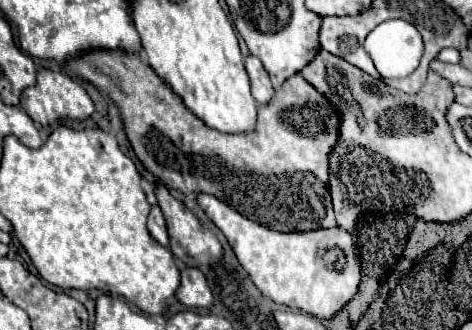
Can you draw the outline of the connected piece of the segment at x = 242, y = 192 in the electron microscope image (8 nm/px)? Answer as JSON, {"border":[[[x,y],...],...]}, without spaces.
{"border":[[[122,50],[90,52],[66,62],[62,68],[92,82],[100,92],[116,102],[138,160],[168,188],[180,190],[182,194],[212,194],[242,216],[276,232],[310,232],[336,226],[328,188],[328,158],[340,138],[342,116],[336,112],[332,102],[300,74],[288,78],[282,88],[276,90],[272,102],[258,108],[258,126],[254,134],[222,134],[194,118],[194,114],[182,106],[182,100],[150,66],[144,66],[136,54],[126,54]]]}

